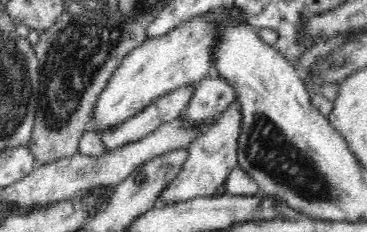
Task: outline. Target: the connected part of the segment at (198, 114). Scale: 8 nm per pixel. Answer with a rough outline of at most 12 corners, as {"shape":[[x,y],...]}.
{"shape":[[220,76],[196,85],[181,119],[195,125],[215,119],[238,97]]}

